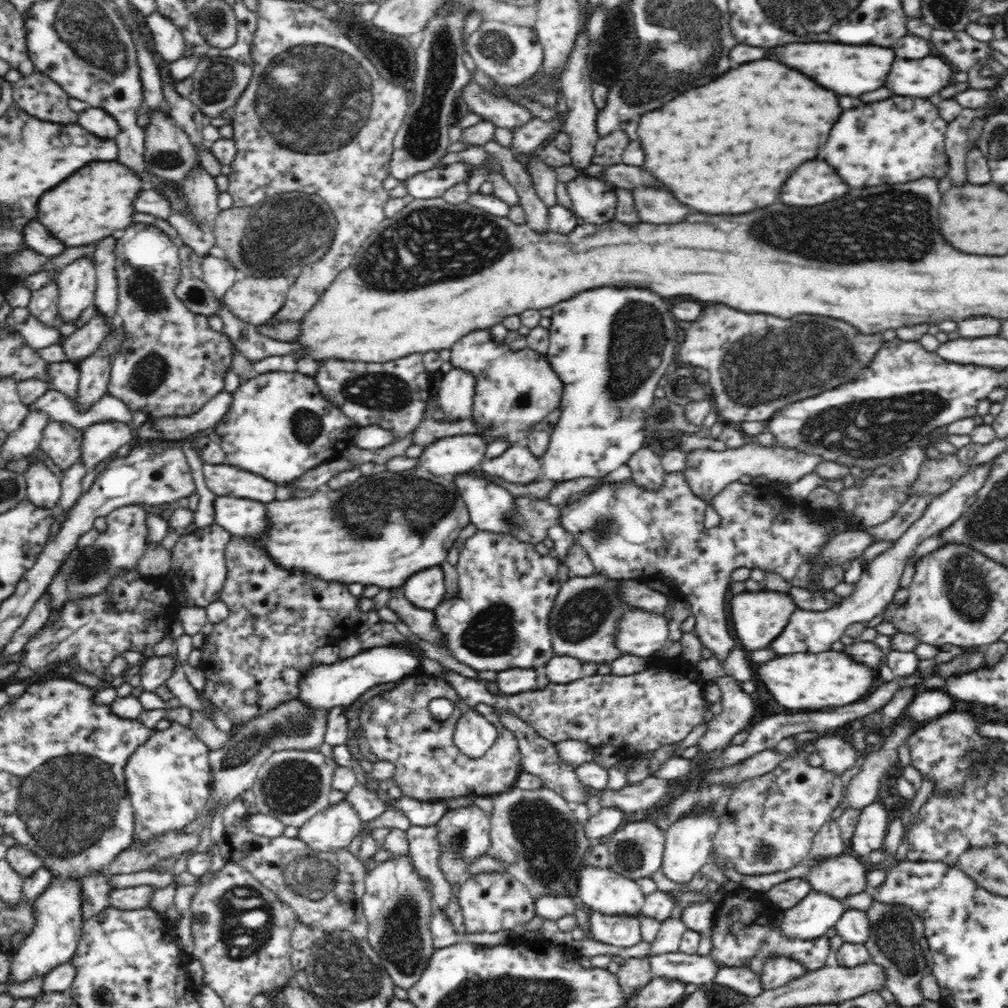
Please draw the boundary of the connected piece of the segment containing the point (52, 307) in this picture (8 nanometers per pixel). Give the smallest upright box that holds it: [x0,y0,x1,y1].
[27,283,59,327]

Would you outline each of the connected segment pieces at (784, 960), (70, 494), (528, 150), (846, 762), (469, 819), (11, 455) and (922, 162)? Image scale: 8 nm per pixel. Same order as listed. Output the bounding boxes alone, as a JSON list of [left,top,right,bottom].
[[760,957,805,990],[53,457,88,516],[510,114,562,156],[812,734,860,775],[435,805,491,885],[2,409,50,461],[824,96,949,188]]

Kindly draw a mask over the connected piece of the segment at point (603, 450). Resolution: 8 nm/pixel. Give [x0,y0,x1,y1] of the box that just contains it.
[542,286,678,482]

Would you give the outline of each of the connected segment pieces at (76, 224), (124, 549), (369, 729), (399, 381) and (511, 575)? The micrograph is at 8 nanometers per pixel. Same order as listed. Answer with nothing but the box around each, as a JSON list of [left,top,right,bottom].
[[37,162,142,247],[46,505,148,616],[359,669,523,801],[314,354,432,438],[432,530,582,683]]

